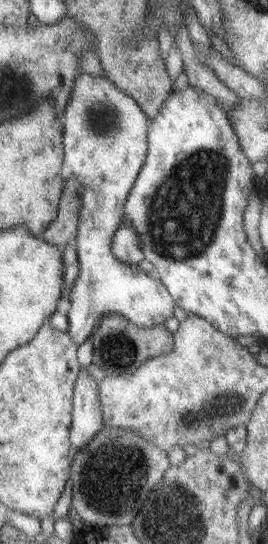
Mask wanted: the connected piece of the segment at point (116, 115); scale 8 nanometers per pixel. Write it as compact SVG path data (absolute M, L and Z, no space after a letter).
M87 73L76 76L76 85L72 86L70 100L64 111L64 124L62 126L64 164L68 176L73 176L80 183L80 218L78 218L77 257L80 271L76 283L68 291L67 299L70 301L68 309L68 333L78 345L84 343L91 335L96 324L104 316L112 313L124 316L128 321L148 328L156 324L163 324L166 319L174 316L175 301L166 286L154 273L145 272L138 265L128 266L113 257L112 241L114 232L124 220L124 204L136 178L138 178L142 164L144 164L148 145L147 135L149 118L144 114L140 105L132 97L120 91L116 84L107 77L92 76Z

